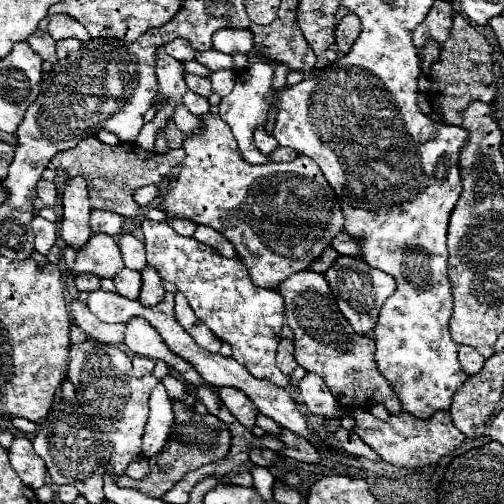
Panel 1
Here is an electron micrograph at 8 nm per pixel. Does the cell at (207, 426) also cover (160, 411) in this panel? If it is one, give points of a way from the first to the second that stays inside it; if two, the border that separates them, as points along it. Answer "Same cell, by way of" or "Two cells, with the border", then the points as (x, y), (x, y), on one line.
Two cells, with the border (147, 458), (162, 454), (162, 451), (165, 451), (166, 445), (169, 443), (175, 419), (172, 400)

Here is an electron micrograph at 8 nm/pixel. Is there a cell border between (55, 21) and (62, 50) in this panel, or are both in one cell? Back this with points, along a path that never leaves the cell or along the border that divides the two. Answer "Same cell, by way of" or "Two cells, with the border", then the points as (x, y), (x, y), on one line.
Two cells, with the border (55, 41), (74, 38), (80, 40), (83, 44)

